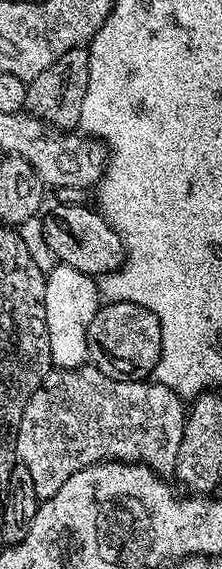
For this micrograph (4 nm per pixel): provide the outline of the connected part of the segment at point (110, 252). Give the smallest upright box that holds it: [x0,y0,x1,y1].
[43,204,124,275]

